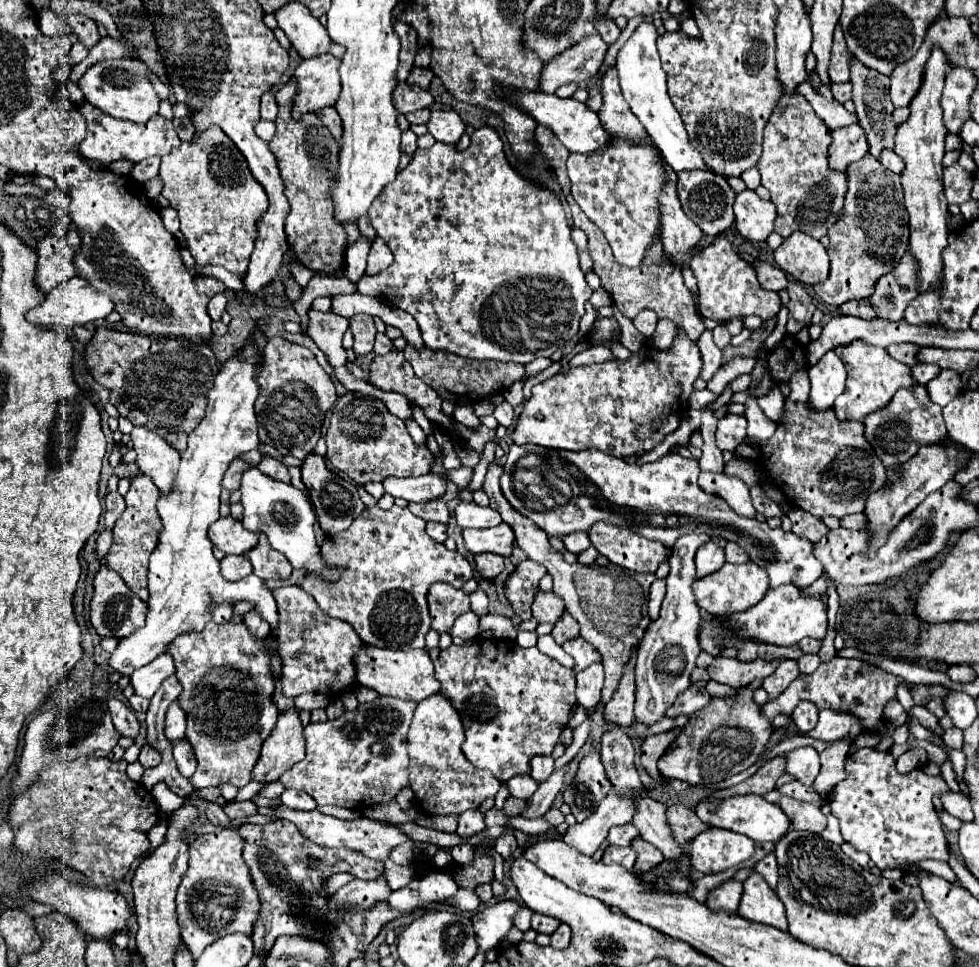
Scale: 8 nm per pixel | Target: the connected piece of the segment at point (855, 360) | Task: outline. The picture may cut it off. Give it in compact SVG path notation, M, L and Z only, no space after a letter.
M852 341L848 345L836 347L834 351L836 355L840 355L848 371L846 391L834 401L832 407L840 421L864 421L866 415L884 409L898 389L912 389L916 385L910 375L910 367L902 365L900 361L894 361L882 347L874 347L864 341Z

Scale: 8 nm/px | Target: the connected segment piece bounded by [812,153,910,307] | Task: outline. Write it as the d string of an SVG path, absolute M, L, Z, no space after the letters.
M866 153L862 161L850 165L848 195L844 215L830 229L830 277L814 285L814 293L826 305L842 305L852 299L866 299L872 295L878 277L890 273L908 249L908 217L902 205L900 175L884 169L876 157Z

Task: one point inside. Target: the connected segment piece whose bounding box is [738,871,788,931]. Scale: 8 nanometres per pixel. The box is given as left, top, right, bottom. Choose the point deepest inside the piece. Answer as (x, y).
(759, 903)

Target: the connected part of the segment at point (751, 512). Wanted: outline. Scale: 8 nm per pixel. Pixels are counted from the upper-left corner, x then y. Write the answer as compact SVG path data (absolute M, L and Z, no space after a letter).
M700 473L698 485L704 491L714 491L720 495L738 515L756 517L756 509L752 507L752 499L748 495L748 487L738 477L728 477L724 473Z

